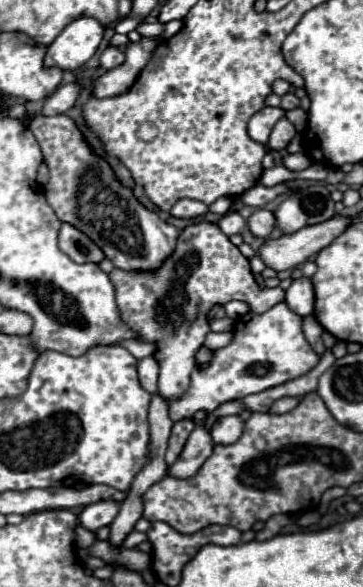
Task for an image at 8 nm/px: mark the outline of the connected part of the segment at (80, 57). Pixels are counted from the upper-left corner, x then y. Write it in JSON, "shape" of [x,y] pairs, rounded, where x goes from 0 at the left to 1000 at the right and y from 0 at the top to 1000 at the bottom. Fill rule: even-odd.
{"shape":[[[220,29],[198,36],[132,80],[127,111],[204,121],[259,94],[281,63],[287,46],[259,29]]]}

